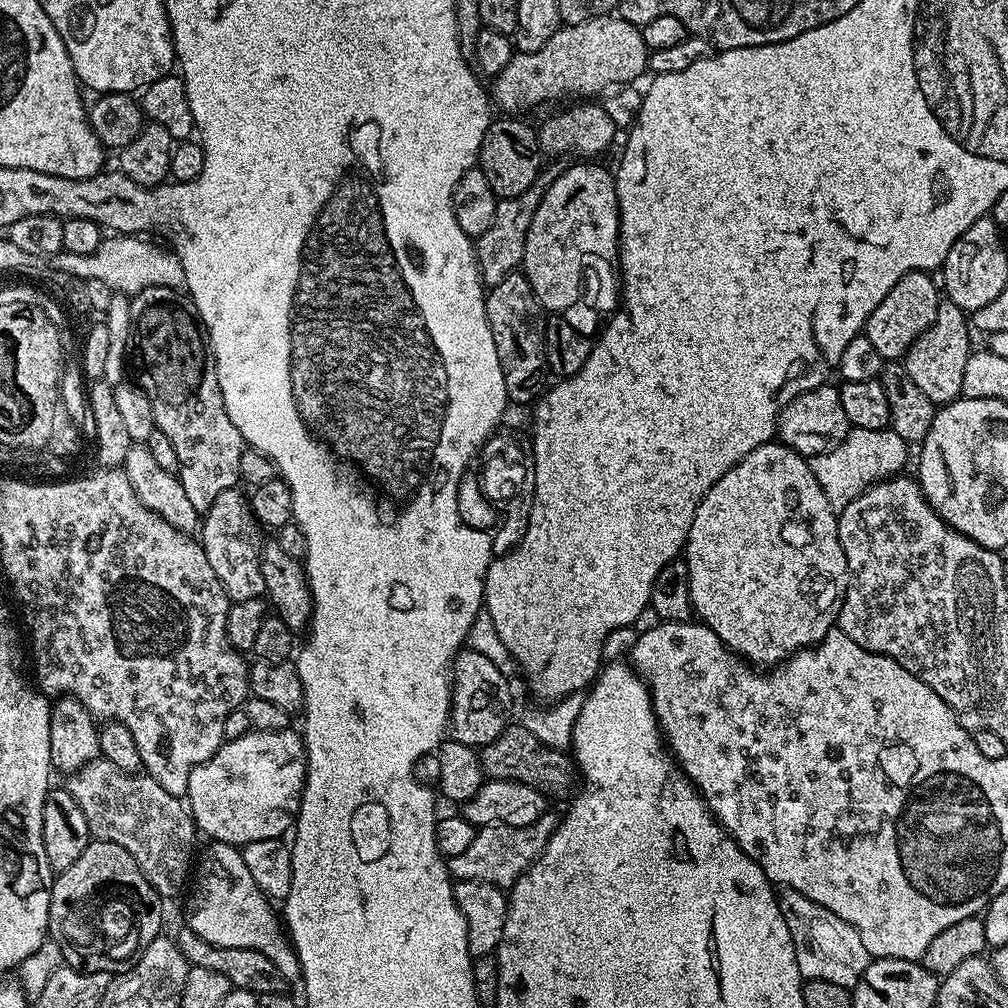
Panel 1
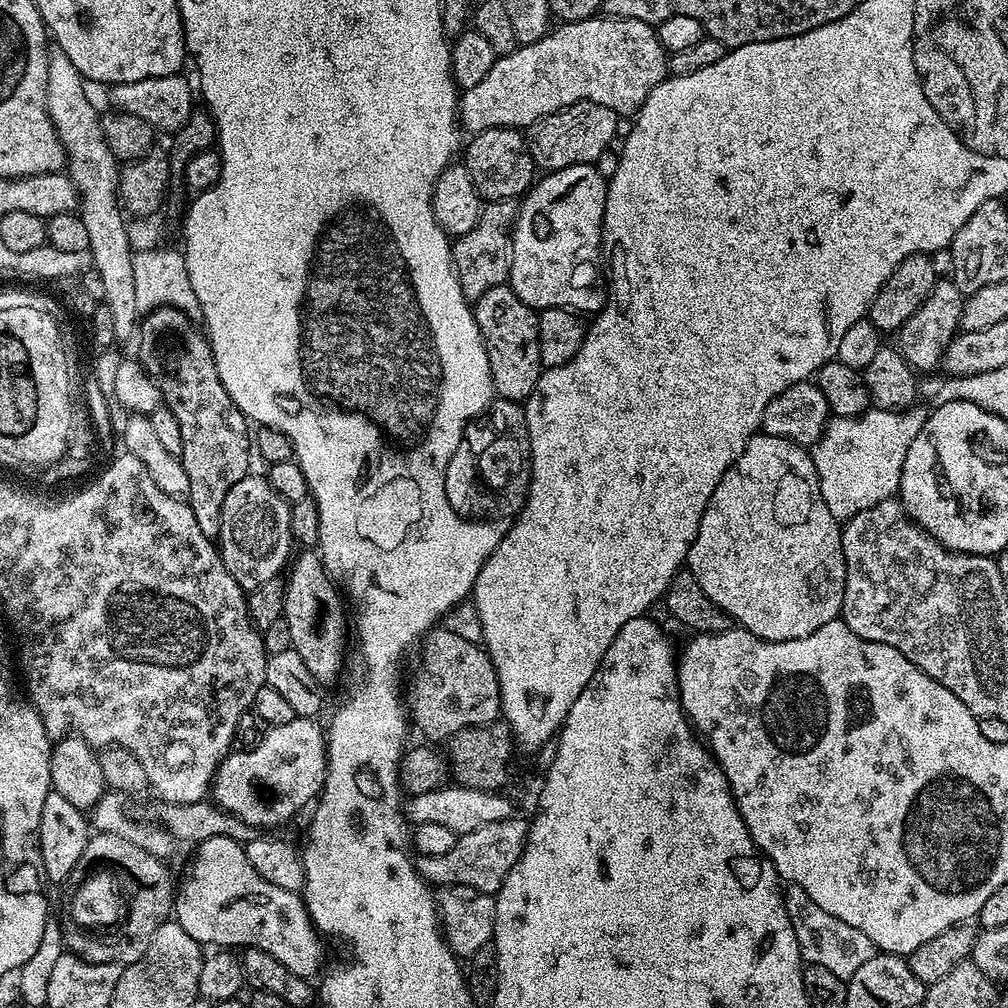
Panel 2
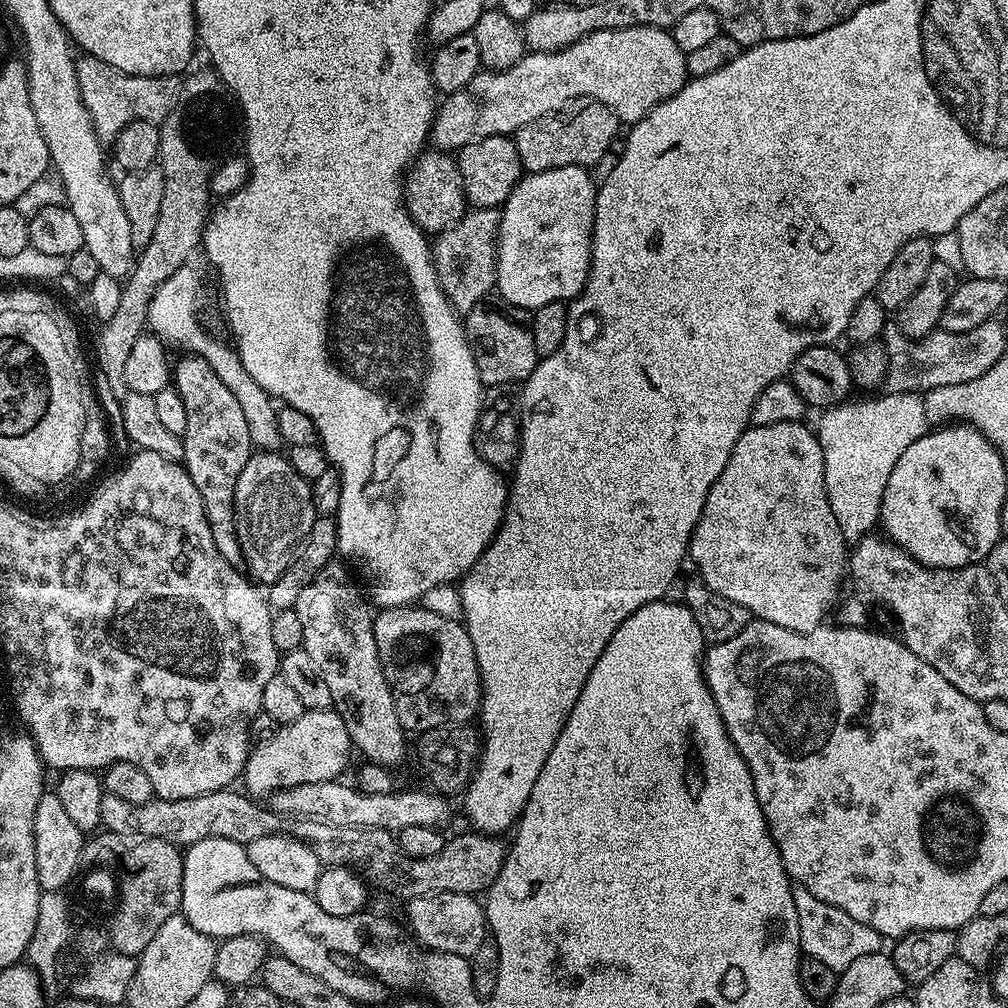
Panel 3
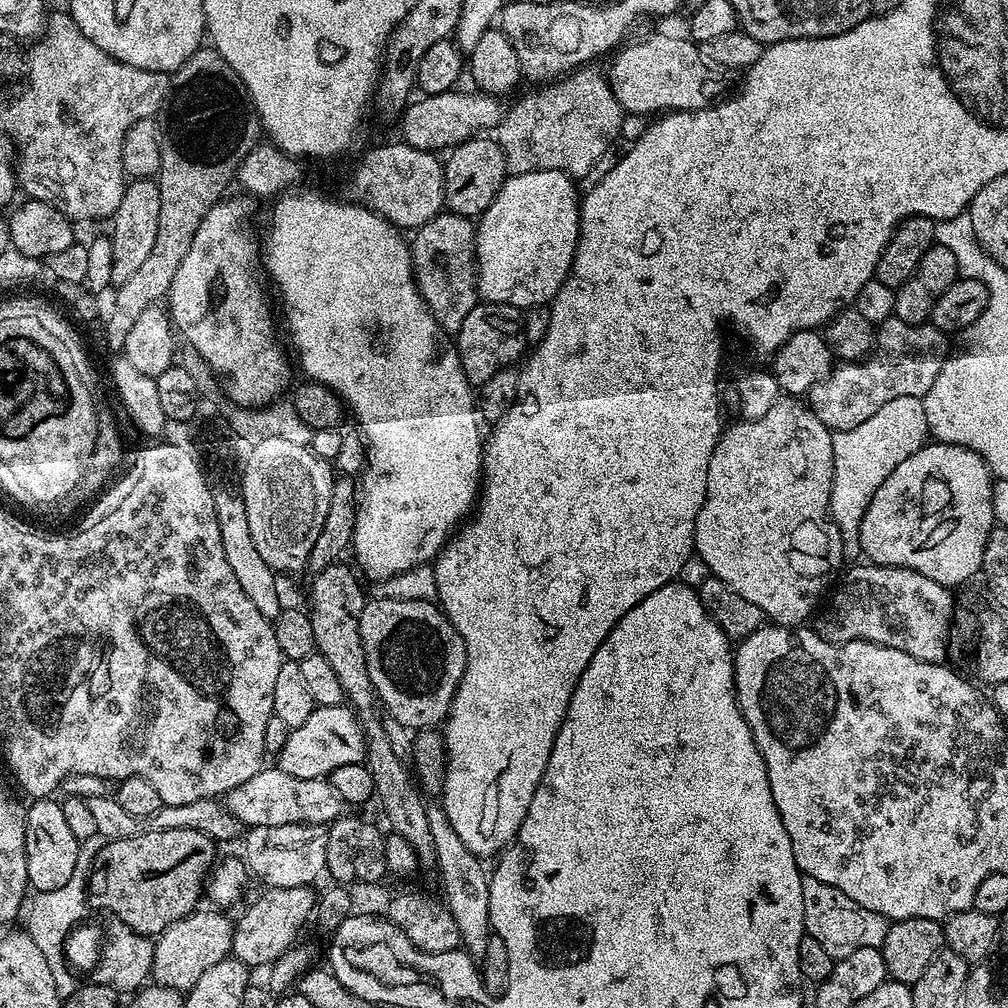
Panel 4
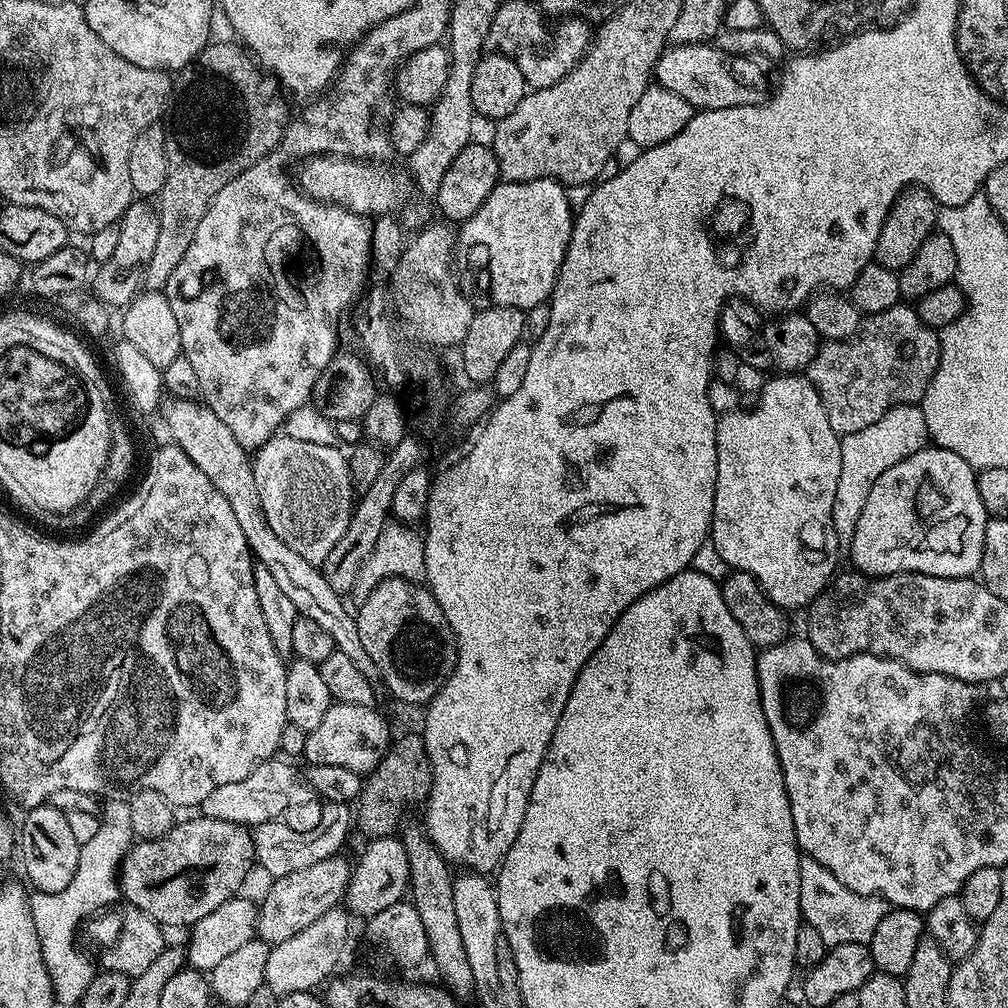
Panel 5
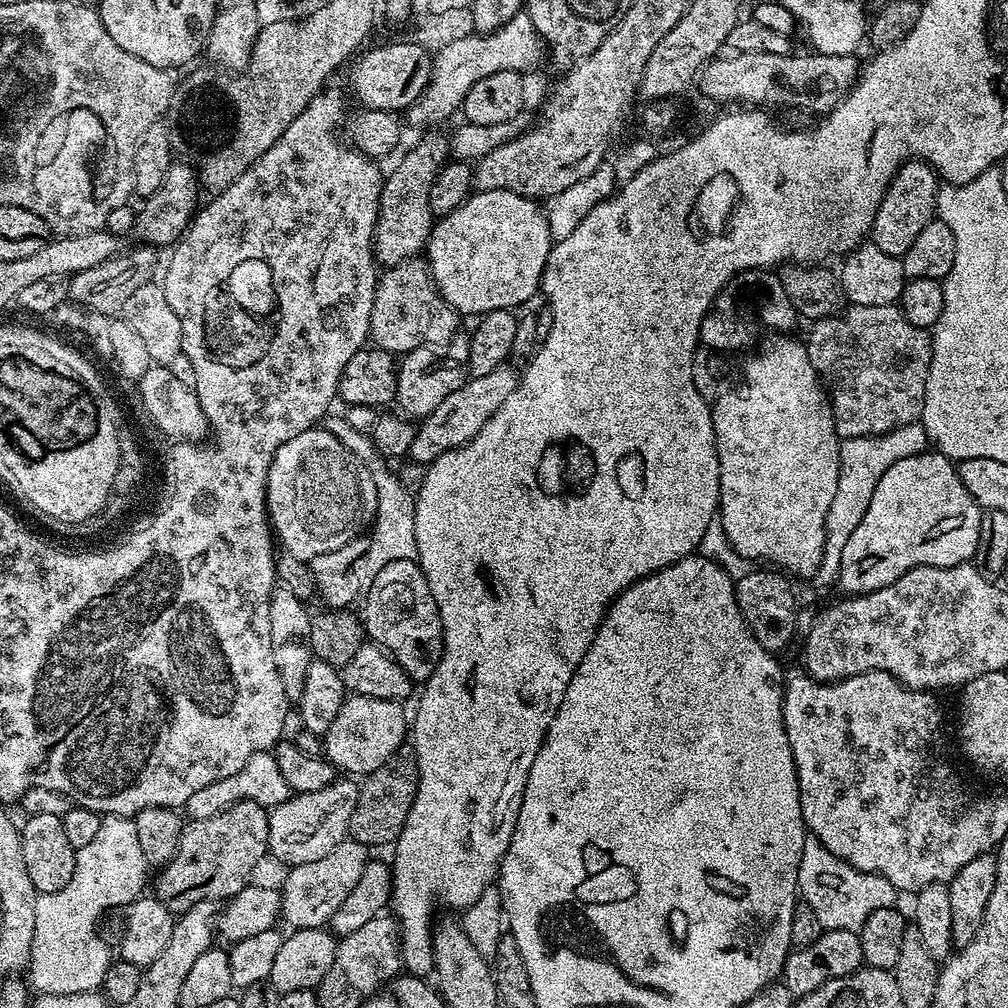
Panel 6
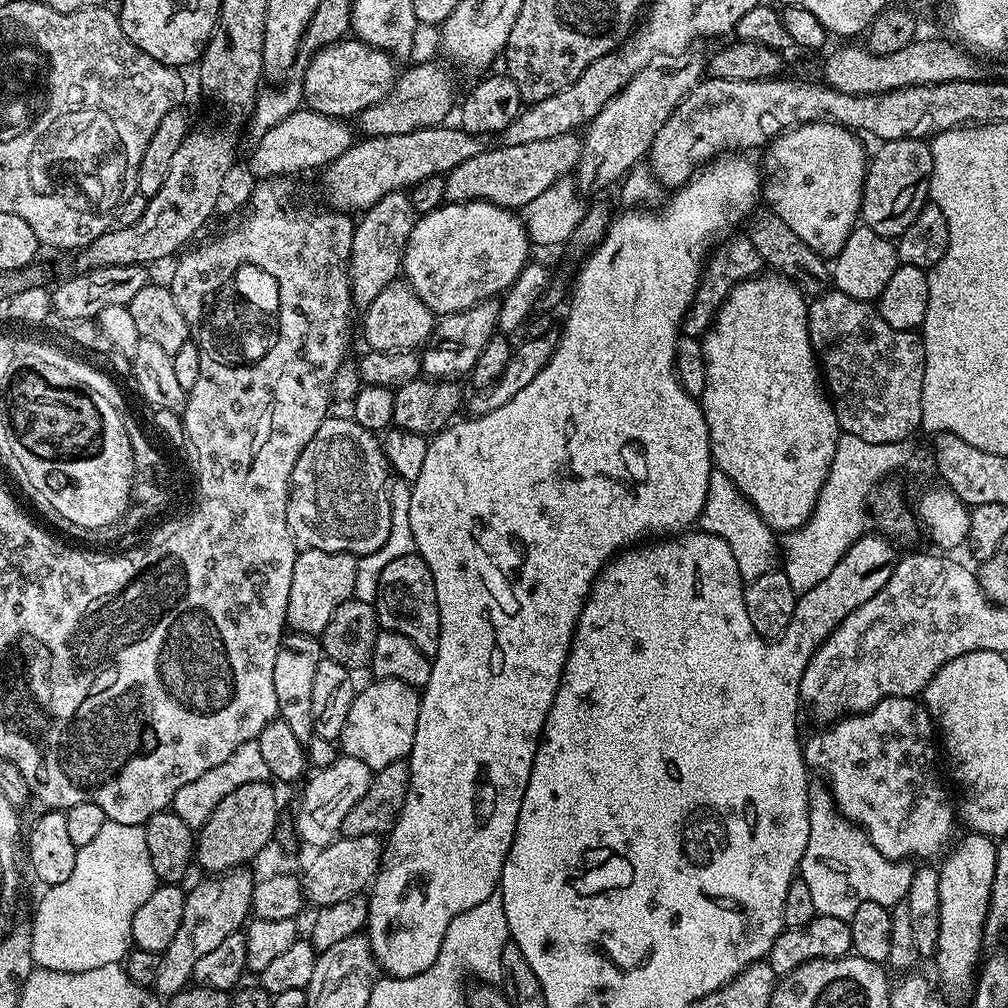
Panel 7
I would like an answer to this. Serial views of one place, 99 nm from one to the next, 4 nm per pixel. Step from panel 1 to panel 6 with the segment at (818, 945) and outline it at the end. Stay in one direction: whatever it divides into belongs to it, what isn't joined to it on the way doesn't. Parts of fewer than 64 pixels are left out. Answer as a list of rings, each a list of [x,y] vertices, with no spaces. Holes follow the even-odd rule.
[[[808,838],[804,841],[802,850],[802,862],[798,866],[798,882],[796,883],[798,896],[803,903],[814,910],[814,918],[818,918],[821,929],[824,930],[850,930],[859,933],[861,926],[874,914],[874,910],[893,907],[897,903],[898,893],[886,878],[882,878],[878,872],[860,872],[854,866],[850,866],[847,860],[840,860],[822,842],[814,838]]]

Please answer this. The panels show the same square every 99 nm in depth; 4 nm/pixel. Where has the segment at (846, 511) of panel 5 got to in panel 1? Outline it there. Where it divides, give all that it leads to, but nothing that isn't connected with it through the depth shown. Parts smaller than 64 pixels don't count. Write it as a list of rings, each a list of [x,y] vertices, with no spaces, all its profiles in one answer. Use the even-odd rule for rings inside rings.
[[[891,427],[882,430],[862,430],[861,428],[852,428],[846,434],[846,438],[838,446],[827,450],[820,450],[815,453],[816,457],[811,457],[812,473],[814,478],[818,478],[818,486],[822,486],[822,494],[826,494],[826,502],[834,510],[839,510],[850,506],[858,494],[862,494],[870,486],[874,486],[879,480],[889,480],[892,476],[905,471],[904,463],[908,460],[910,446]]]

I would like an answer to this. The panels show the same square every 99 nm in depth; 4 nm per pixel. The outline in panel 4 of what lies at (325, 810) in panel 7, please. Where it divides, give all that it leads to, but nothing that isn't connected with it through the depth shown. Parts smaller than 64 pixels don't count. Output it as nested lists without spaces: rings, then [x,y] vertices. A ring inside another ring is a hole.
[[[287,824],[281,828],[258,826],[243,833],[244,853],[242,859],[251,875],[256,876],[268,888],[307,888],[325,875],[326,854],[323,850],[312,852],[311,844],[316,840],[317,829],[303,824]]]

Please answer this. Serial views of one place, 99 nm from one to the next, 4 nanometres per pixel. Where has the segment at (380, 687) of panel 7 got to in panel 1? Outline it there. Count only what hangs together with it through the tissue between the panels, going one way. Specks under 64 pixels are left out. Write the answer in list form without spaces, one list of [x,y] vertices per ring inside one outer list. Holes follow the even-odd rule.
[[[291,727],[277,732],[247,732],[242,738],[234,738],[220,745],[216,753],[202,762],[190,774],[186,807],[192,814],[197,829],[217,844],[243,846],[250,842],[278,840],[284,831],[293,827],[296,812],[300,808],[300,792],[304,788],[306,754],[304,737]]]

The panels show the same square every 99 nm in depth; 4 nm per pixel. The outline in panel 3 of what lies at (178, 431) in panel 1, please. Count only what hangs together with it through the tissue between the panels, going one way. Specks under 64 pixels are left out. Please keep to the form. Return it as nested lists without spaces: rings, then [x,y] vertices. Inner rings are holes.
[[[181,355],[170,372],[170,384],[178,390],[186,404],[186,430],[183,434],[185,470],[190,474],[198,494],[202,494],[202,506],[206,510],[206,522],[210,522],[210,534],[214,534],[214,546],[226,562],[243,565],[244,555],[236,533],[234,490],[238,486],[238,474],[246,470],[246,462],[254,455],[245,415],[234,394],[219,380],[202,358]]]

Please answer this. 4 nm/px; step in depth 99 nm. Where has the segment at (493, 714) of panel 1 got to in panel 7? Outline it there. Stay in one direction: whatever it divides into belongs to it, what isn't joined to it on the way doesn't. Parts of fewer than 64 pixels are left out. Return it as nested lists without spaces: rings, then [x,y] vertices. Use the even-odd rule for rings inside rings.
[[[415,551],[402,558],[394,558],[390,566],[380,571],[380,580],[376,584],[376,617],[385,632],[397,632],[414,644],[426,657],[433,657],[438,650],[440,637],[440,611],[436,605],[434,578],[430,566]]]

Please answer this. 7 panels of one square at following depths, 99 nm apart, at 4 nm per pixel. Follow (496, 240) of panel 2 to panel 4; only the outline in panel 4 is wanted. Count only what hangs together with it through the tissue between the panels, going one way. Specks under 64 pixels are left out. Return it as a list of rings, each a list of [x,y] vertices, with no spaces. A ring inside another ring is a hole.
[[[444,210],[430,222],[426,222],[422,227],[415,229],[413,236],[416,237],[411,237],[410,247],[412,249],[412,272],[416,275],[416,285],[428,309],[432,312],[432,317],[440,323],[441,329],[445,333],[455,334],[462,326],[466,314],[470,314],[470,310],[474,310],[474,306],[478,303],[476,290],[476,224],[469,217],[459,216]]]

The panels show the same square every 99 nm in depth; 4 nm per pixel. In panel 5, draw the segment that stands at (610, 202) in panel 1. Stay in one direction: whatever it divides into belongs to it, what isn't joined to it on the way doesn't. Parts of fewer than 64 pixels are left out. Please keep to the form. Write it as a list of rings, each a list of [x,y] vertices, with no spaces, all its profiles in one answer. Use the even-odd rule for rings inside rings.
[[[513,180],[501,182],[496,189],[482,202],[478,214],[474,214],[469,220],[463,221],[456,232],[456,246],[454,249],[454,271],[460,290],[466,299],[477,309],[489,308],[490,306],[514,306],[527,310],[530,306],[538,306],[545,303],[551,297],[556,279],[560,273],[560,267],[564,261],[564,255],[570,242],[572,233],[572,222],[574,219],[574,208],[568,202],[568,194],[565,185],[559,184],[557,180],[527,180],[526,182],[514,182]]]

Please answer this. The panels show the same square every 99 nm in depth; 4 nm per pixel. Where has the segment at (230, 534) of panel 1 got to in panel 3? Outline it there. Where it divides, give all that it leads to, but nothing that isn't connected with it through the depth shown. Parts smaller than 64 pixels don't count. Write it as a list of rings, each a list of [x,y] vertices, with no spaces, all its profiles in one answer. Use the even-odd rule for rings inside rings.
[[[257,451],[246,462],[246,470],[238,474],[238,486],[234,490],[234,510],[236,511],[236,533],[240,549],[244,555],[243,567],[247,575],[257,585],[273,584],[286,570],[294,550],[310,534],[310,526],[316,521],[316,507],[312,501],[312,484],[305,480],[291,466],[291,462],[275,451]]]

